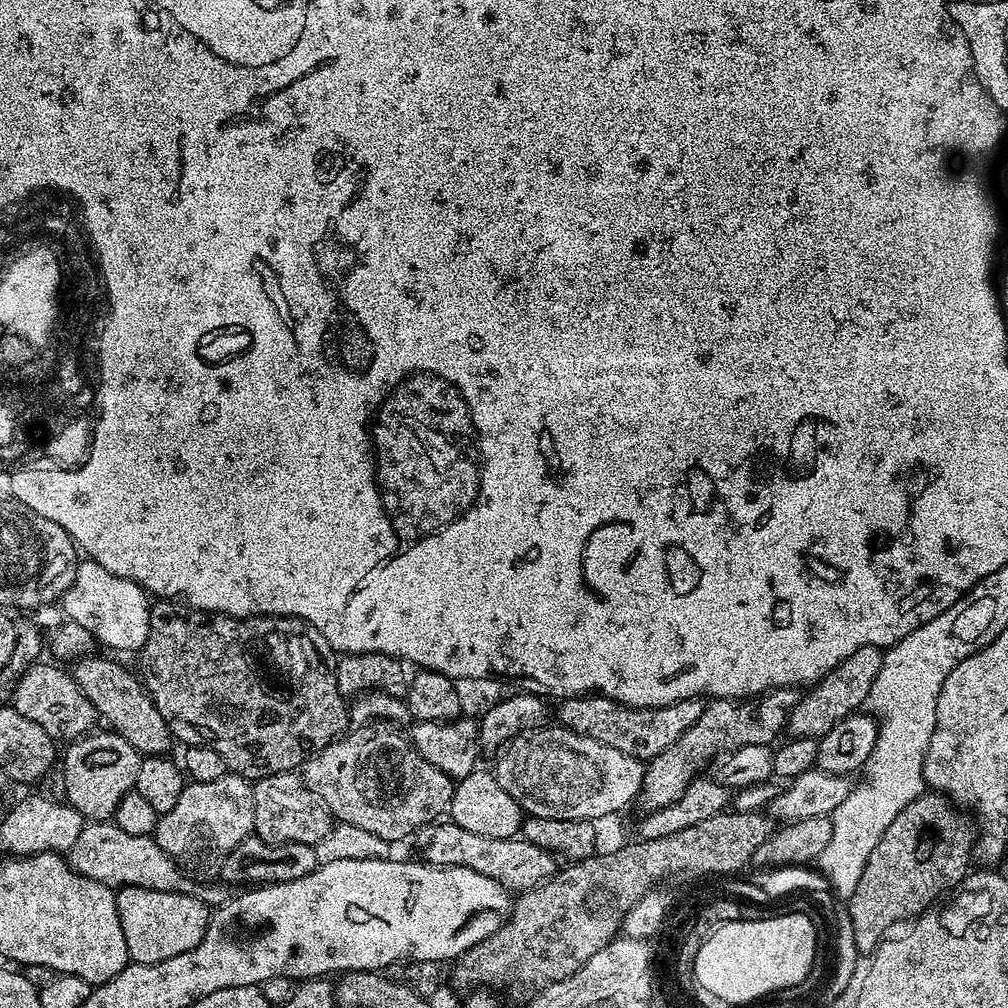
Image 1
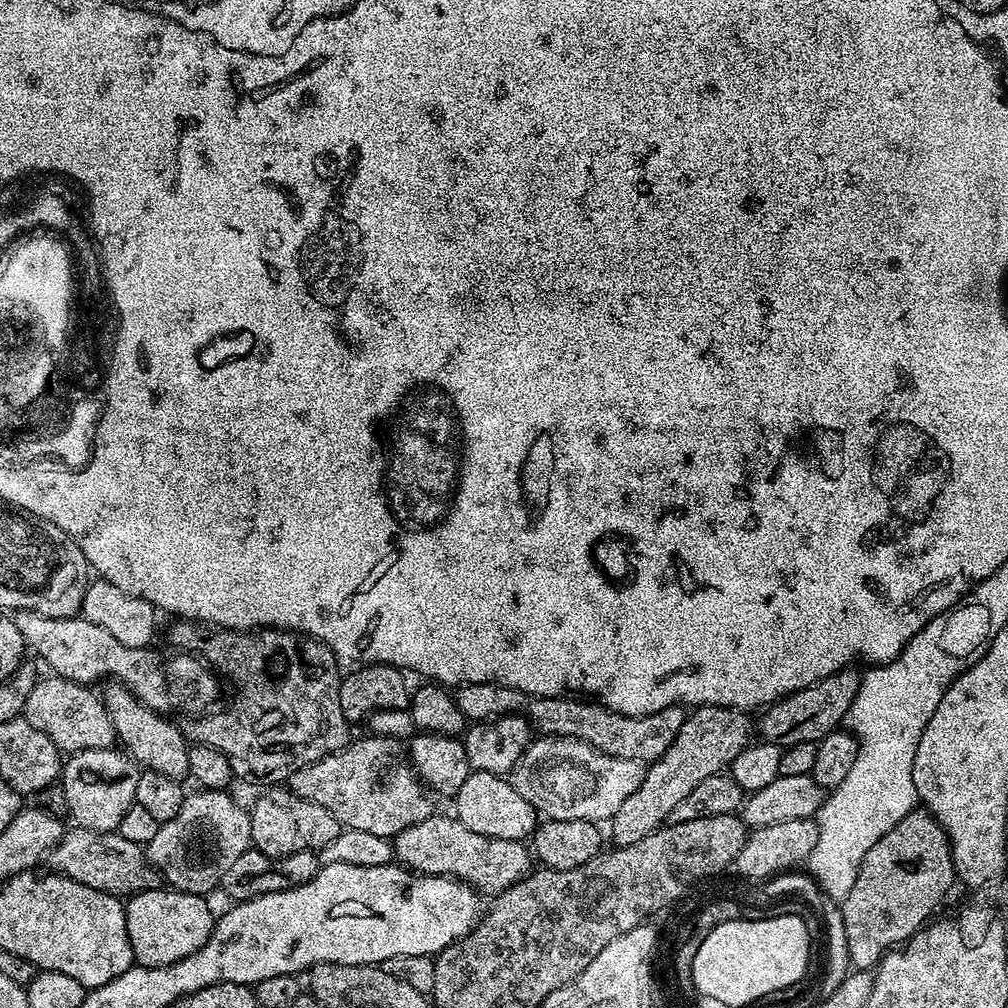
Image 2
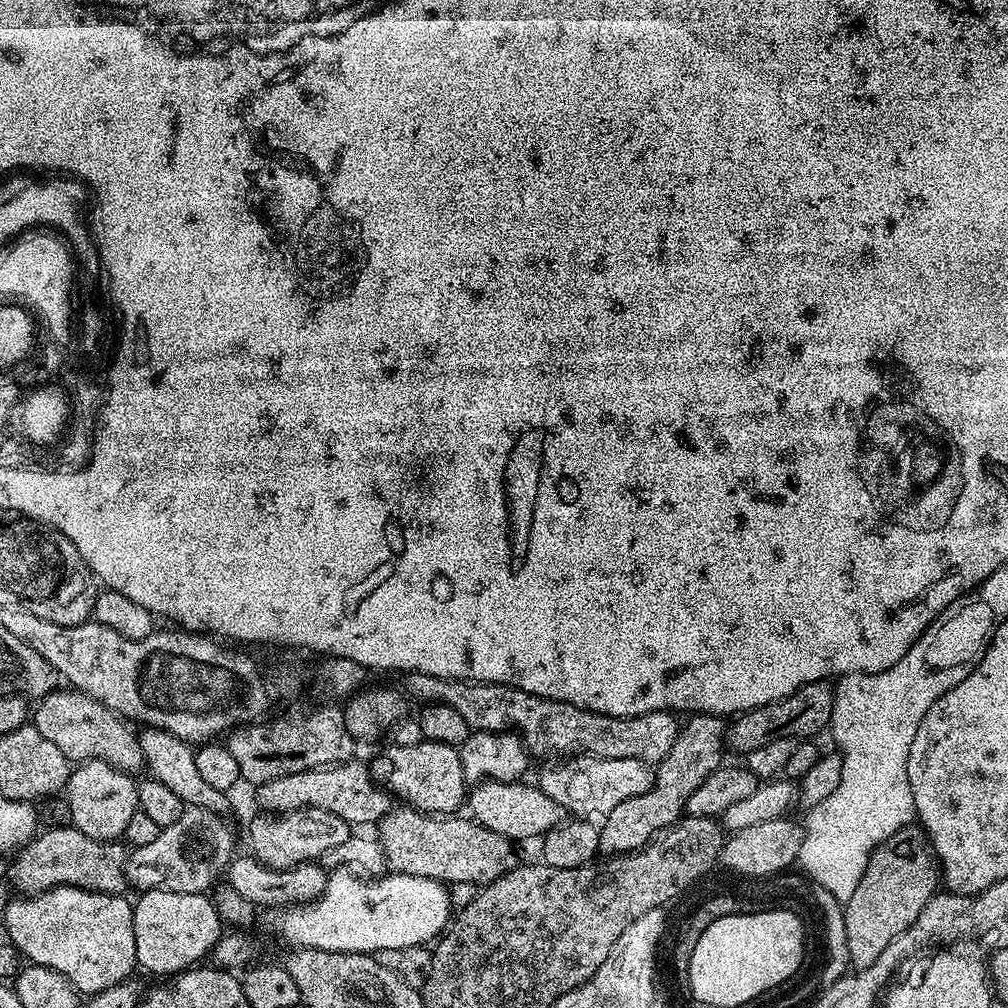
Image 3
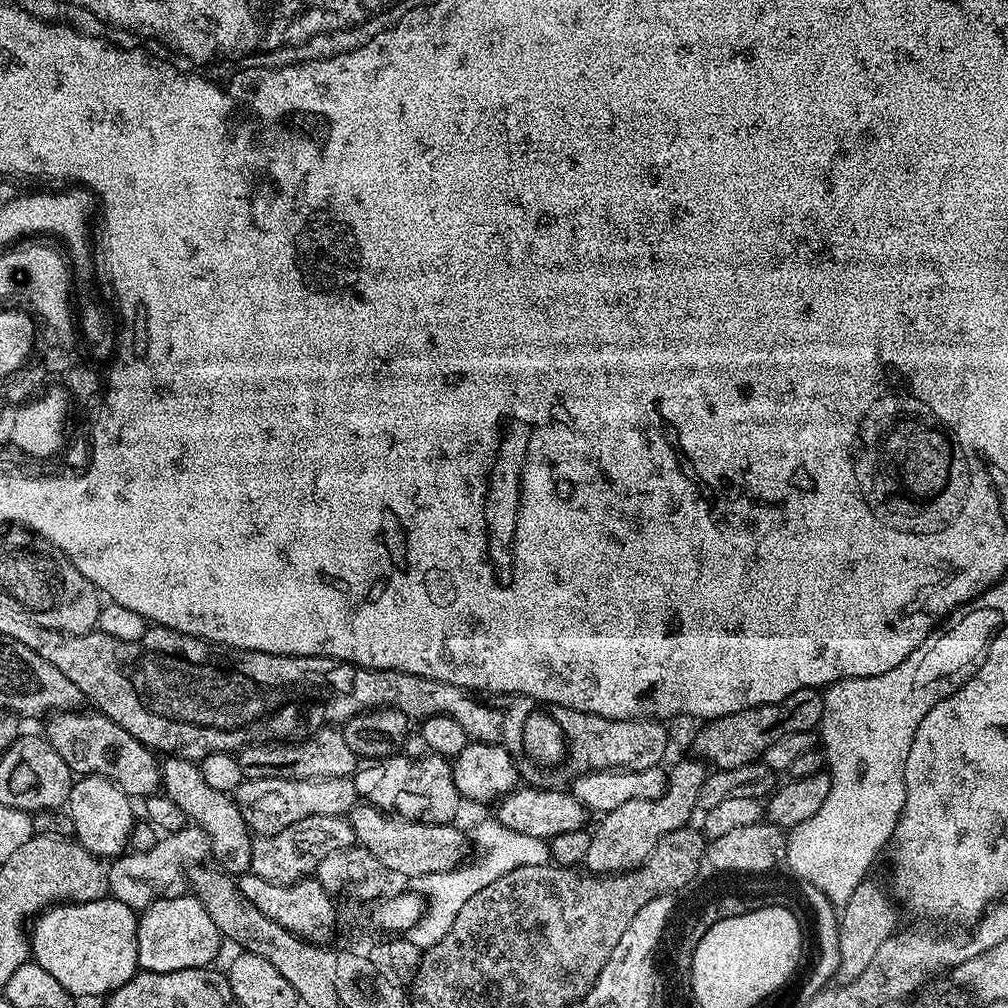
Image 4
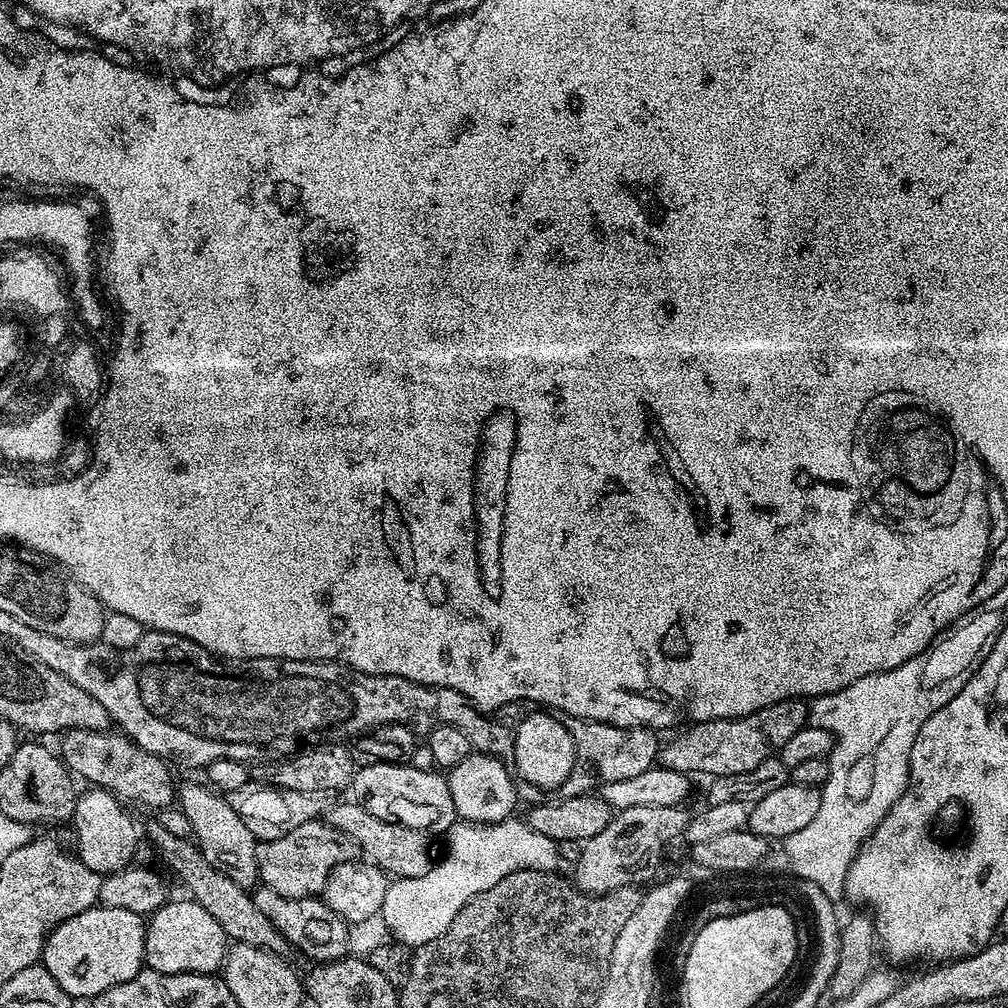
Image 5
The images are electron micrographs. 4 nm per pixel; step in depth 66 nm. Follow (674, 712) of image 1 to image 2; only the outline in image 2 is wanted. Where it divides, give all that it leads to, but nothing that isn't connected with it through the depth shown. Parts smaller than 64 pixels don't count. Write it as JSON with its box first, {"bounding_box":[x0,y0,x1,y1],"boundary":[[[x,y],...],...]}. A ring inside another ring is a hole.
{"bounding_box":[455,684,686,762],"boundary":[[[461,684],[455,689],[458,710],[469,721],[483,722],[494,720],[498,716],[509,714],[526,714],[529,721],[541,733],[553,736],[574,736],[585,740],[600,752],[605,752],[618,758],[630,758],[651,762],[656,760],[678,738],[678,730],[682,730],[686,712],[683,707],[658,710],[649,716],[627,716],[611,712],[599,702],[589,702],[584,698],[569,698],[568,696],[538,696],[530,697],[525,692],[507,688],[501,684]]]}

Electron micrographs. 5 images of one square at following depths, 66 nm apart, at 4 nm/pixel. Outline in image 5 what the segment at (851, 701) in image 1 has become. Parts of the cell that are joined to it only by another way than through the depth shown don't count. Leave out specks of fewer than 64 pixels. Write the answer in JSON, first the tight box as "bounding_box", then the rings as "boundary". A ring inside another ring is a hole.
{"bounding_box":[659,699,809,778],"boundary":[[[803,699],[783,700],[766,706],[754,714],[746,714],[729,720],[706,720],[685,727],[681,736],[673,738],[661,747],[659,767],[695,774],[701,772],[707,778],[726,774],[746,774],[762,762],[773,759],[798,730],[809,723],[808,704]]]}

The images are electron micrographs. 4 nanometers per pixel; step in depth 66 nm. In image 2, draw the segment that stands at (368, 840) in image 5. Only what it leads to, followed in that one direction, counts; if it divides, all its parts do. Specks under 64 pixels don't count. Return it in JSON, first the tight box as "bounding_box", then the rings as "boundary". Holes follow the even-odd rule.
{"bounding_box":[394,814,534,898],"boundary":[[[433,814],[398,833],[394,838],[395,859],[421,876],[453,877],[477,893],[485,892],[488,898],[505,892],[533,871],[534,856],[527,843],[474,834],[474,830],[466,830],[460,820],[448,816]]]}

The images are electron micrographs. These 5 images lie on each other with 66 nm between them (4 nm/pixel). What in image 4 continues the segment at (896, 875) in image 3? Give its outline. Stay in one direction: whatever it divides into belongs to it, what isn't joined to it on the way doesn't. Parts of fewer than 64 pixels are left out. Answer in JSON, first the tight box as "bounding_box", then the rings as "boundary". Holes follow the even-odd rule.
{"bounding_box":[835,879,897,984],"boundary":[[[872,879],[863,880],[858,890],[854,890],[854,898],[850,898],[850,902],[839,909],[841,965],[835,979],[842,984],[854,982],[854,978],[858,978],[858,974],[870,966],[870,961],[882,947],[882,942],[886,942],[897,931],[896,904],[888,897],[887,890]]]}

